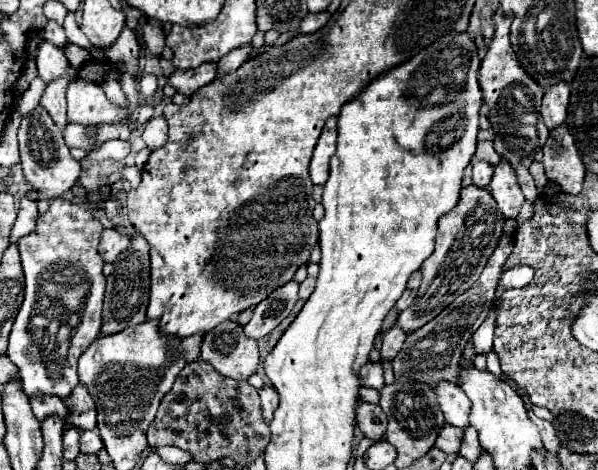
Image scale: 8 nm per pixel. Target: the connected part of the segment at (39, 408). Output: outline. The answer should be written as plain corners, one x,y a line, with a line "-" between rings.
36,394
34,398
30,398
30,404
40,422
44,422
48,416
60,416
60,420
64,420
64,428
72,428
72,424
68,424
68,408
64,408
64,402
60,398

